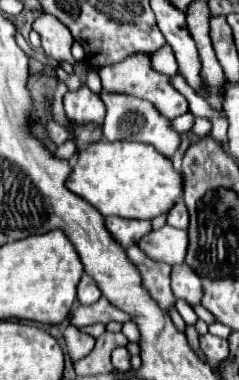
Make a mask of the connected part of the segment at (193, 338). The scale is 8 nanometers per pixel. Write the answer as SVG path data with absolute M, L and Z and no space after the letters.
M193 325L186 326L185 334L187 336L187 340L191 348L195 351L195 353L203 360L207 360L206 356L201 352L199 348L199 335Z

